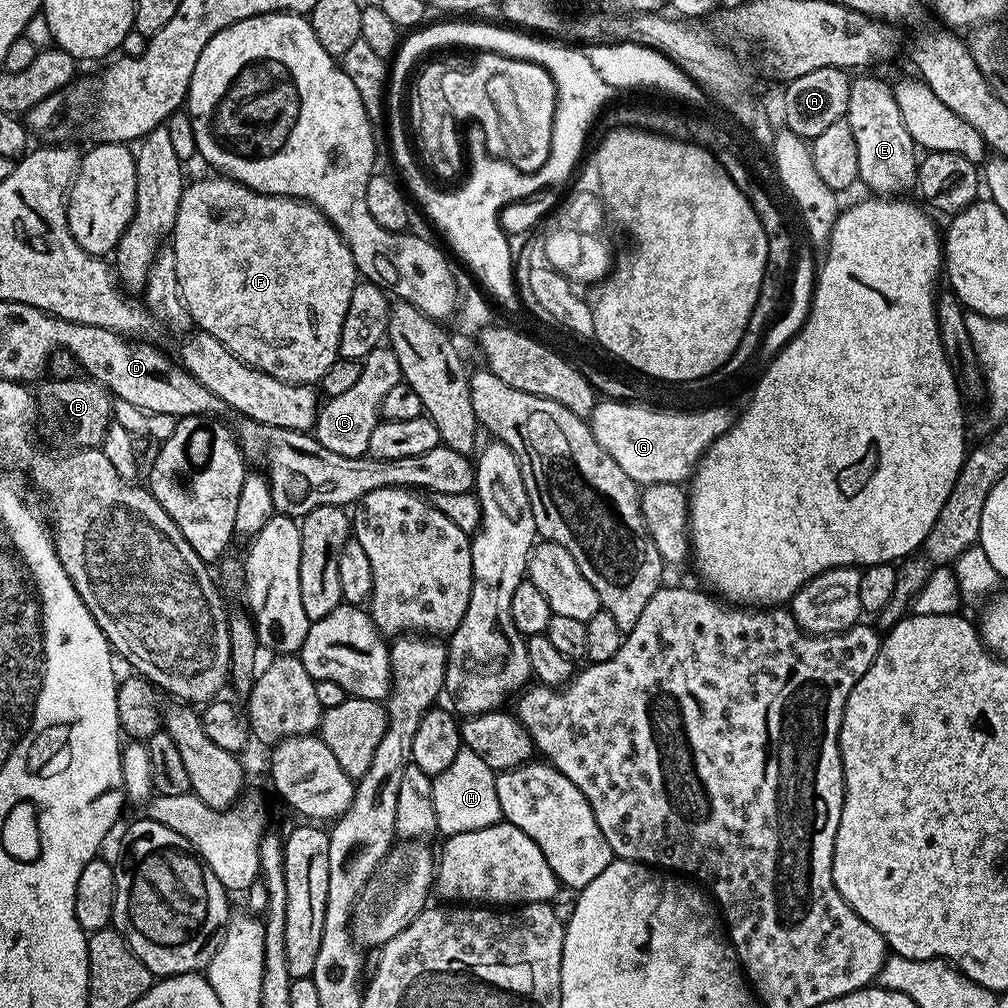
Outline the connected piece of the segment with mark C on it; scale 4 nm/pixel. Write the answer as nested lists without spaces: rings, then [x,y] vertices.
[[[380,345],[361,361],[361,377],[343,394],[329,397],[317,411],[314,425],[315,438],[322,446],[336,454],[363,457],[369,448],[374,426],[380,421],[380,406],[394,386],[403,381],[398,358],[391,348]]]

